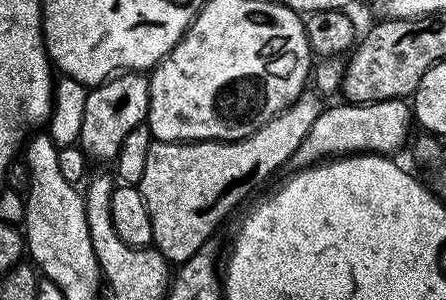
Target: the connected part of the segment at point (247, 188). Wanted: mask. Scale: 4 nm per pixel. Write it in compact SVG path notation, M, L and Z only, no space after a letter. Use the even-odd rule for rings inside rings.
M304 93L269 124L257 128L236 142L161 142L152 141L145 176L138 188L145 196L149 220L155 229L154 249L168 263L182 264L203 244L216 237L219 225L234 212L262 182L267 182L301 148L313 120L321 109L314 93ZM312 94L312 95L311 95ZM315 98L316 99L315 99Z

